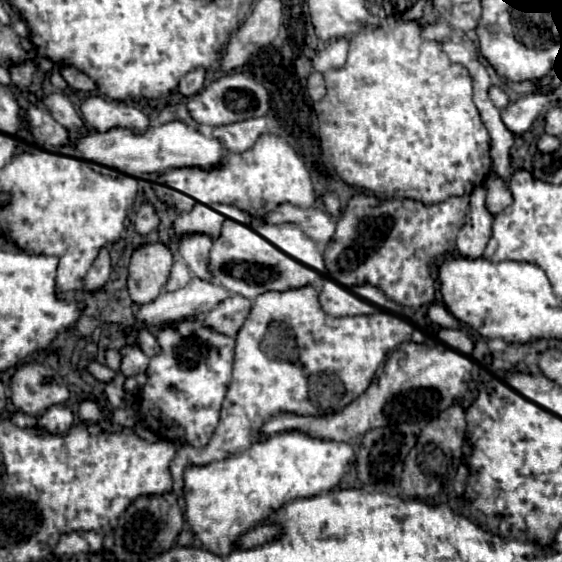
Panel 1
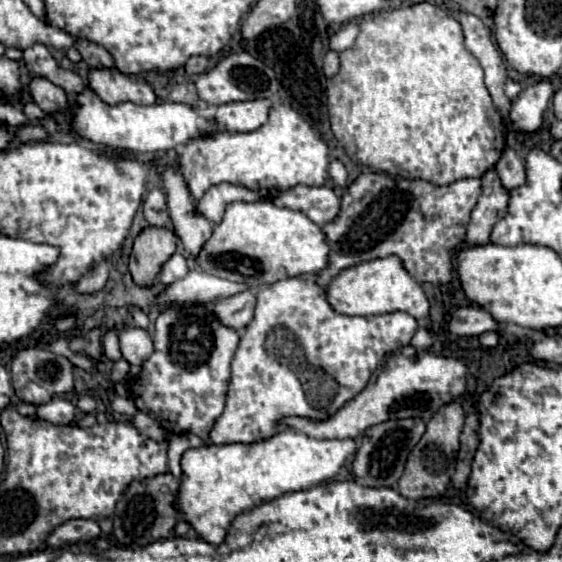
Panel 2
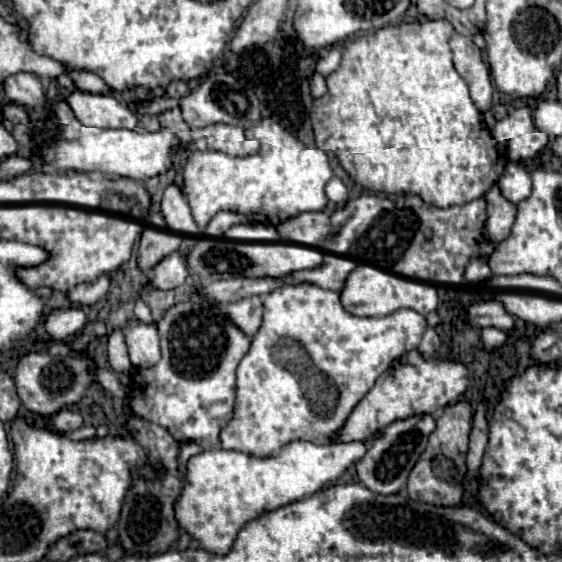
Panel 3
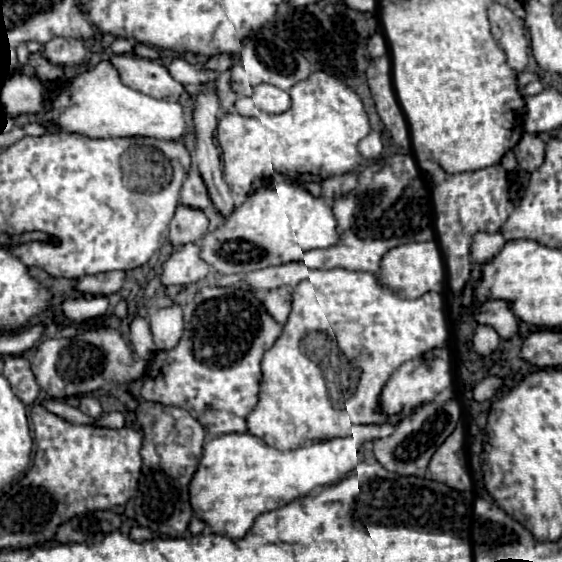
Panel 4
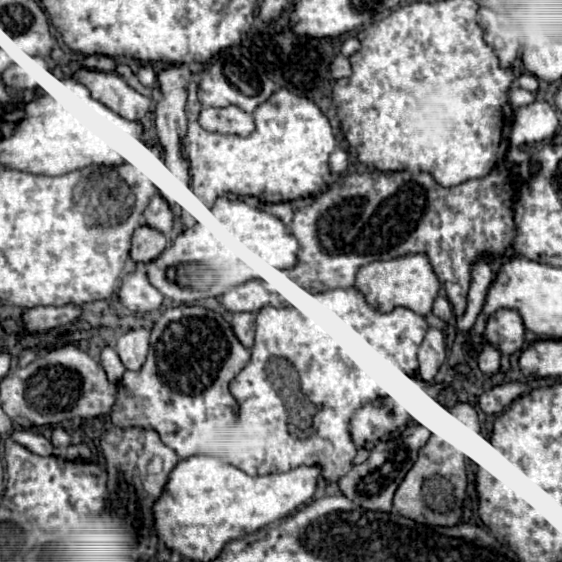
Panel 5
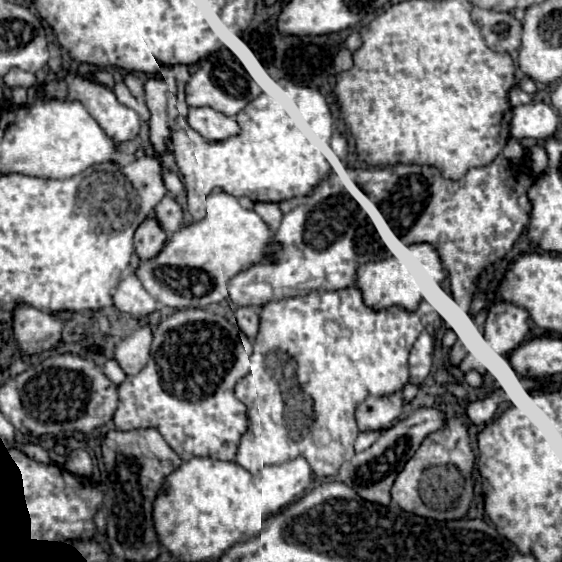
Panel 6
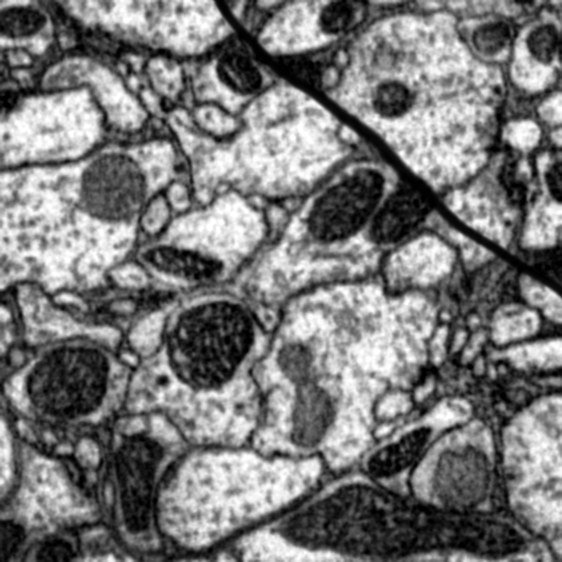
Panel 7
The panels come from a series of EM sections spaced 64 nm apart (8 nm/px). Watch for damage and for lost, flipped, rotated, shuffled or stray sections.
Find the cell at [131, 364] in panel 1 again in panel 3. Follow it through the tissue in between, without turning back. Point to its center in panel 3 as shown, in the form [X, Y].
[143, 341]

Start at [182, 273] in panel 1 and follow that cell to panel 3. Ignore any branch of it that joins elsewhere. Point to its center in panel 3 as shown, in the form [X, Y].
[170, 273]

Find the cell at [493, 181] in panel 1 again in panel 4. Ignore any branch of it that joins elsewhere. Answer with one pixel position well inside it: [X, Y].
[531, 151]

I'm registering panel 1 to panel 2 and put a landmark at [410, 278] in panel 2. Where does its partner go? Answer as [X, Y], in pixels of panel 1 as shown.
[400, 300]

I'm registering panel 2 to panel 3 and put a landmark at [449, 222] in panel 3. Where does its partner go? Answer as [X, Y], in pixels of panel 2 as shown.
[450, 199]

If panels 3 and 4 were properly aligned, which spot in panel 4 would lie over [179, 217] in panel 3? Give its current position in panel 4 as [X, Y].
[212, 182]

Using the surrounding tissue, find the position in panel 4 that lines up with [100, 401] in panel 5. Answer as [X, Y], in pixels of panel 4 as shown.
[131, 374]

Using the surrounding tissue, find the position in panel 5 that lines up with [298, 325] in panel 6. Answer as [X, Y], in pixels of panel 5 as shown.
[298, 334]

